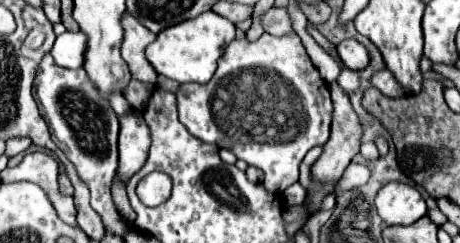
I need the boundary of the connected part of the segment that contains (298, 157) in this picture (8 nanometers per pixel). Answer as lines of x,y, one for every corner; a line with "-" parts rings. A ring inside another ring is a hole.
296,32
290,36
262,34
256,42
236,38
220,58
212,80
206,84
182,84
176,98
180,122
190,130
192,136
218,144
220,148
234,152
236,158
244,160
248,166
260,168
264,172
264,188
274,194
282,194
288,186
298,182
298,168
306,152
314,146
322,146
330,136
330,90
310,62
310,56
306,54
-
256,66
260,70
260,82
258,78
254,80
256,70
250,70

